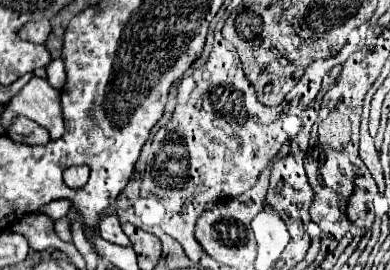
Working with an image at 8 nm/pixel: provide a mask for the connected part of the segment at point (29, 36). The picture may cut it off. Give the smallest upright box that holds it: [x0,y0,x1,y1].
[18,20,52,44]

